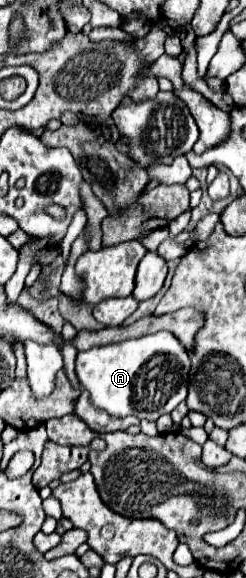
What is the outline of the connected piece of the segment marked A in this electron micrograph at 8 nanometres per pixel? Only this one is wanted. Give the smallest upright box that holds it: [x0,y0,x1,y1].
[76,332,190,420]

